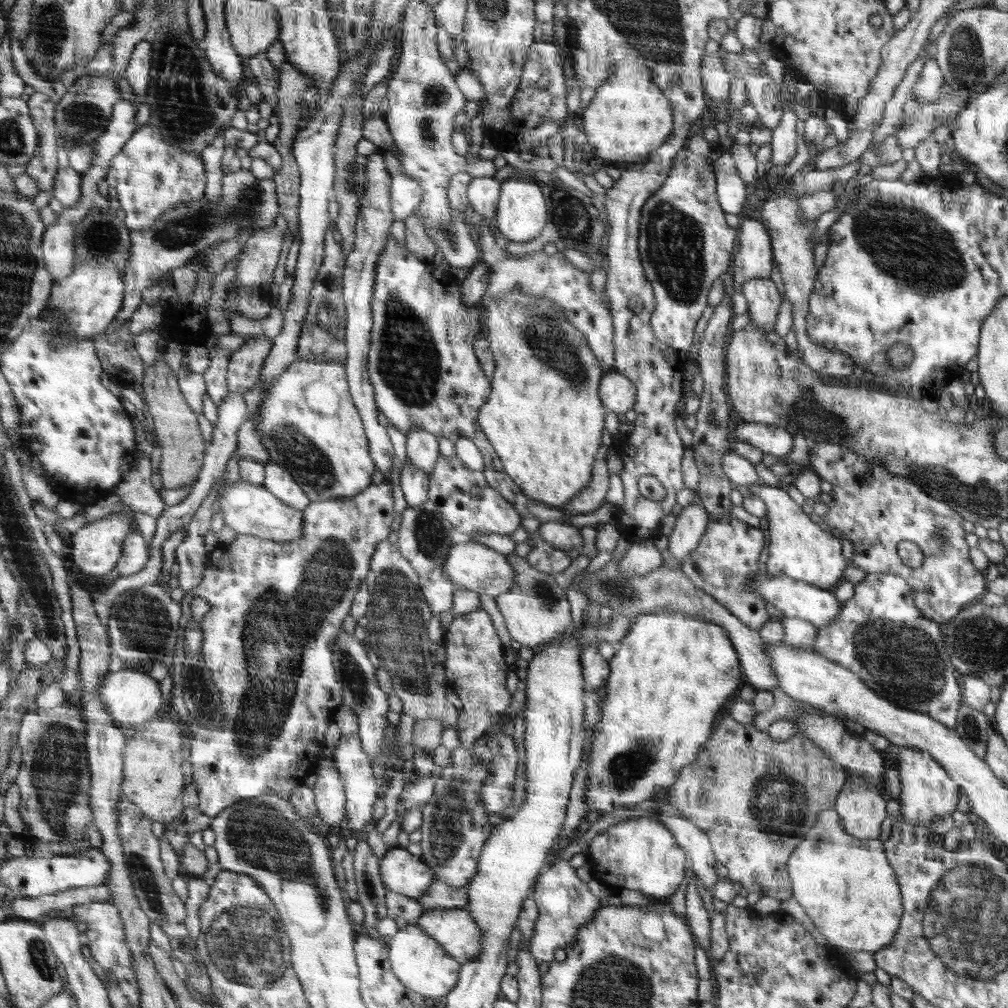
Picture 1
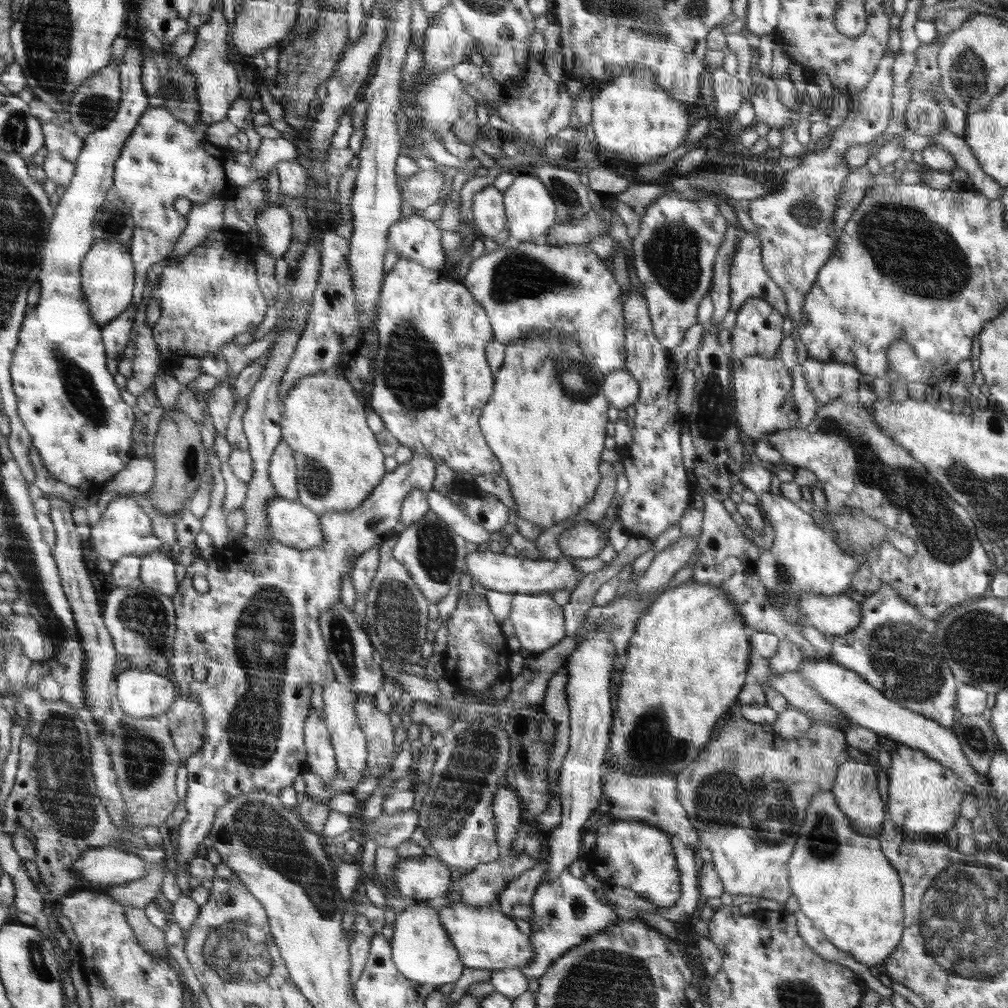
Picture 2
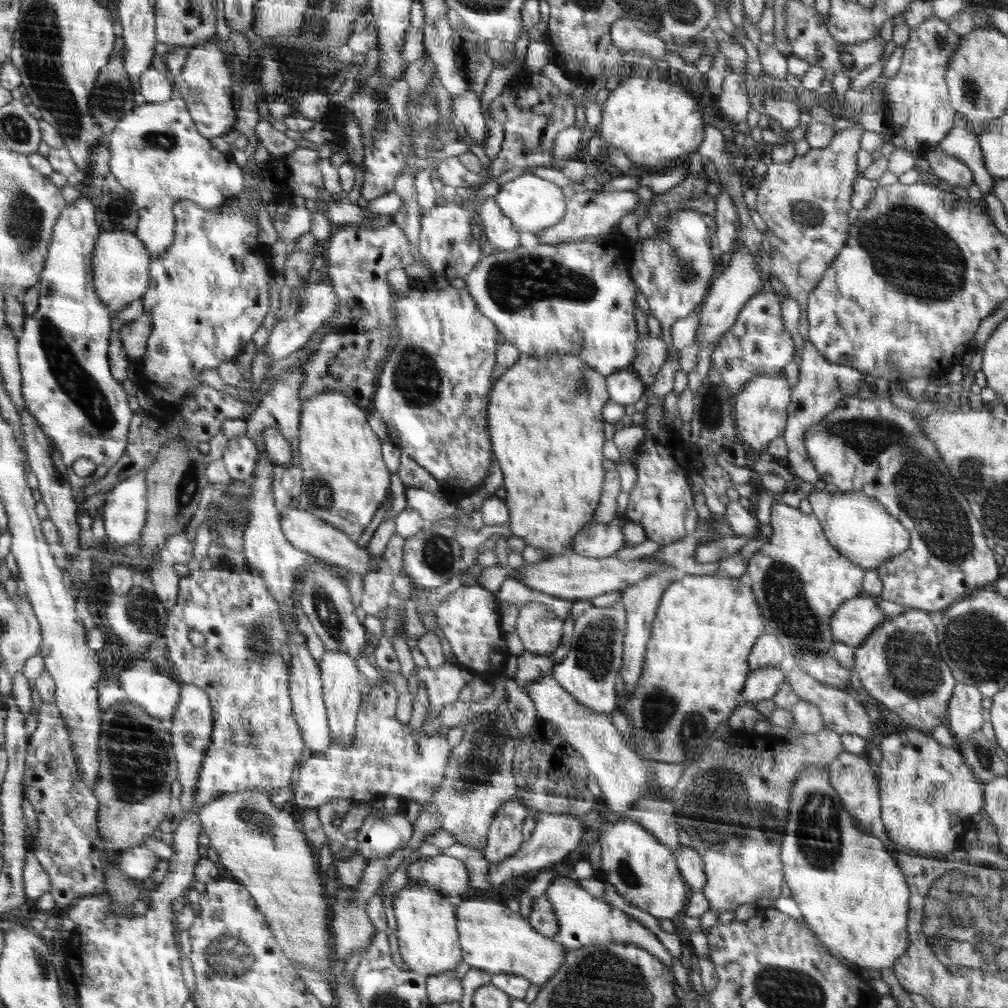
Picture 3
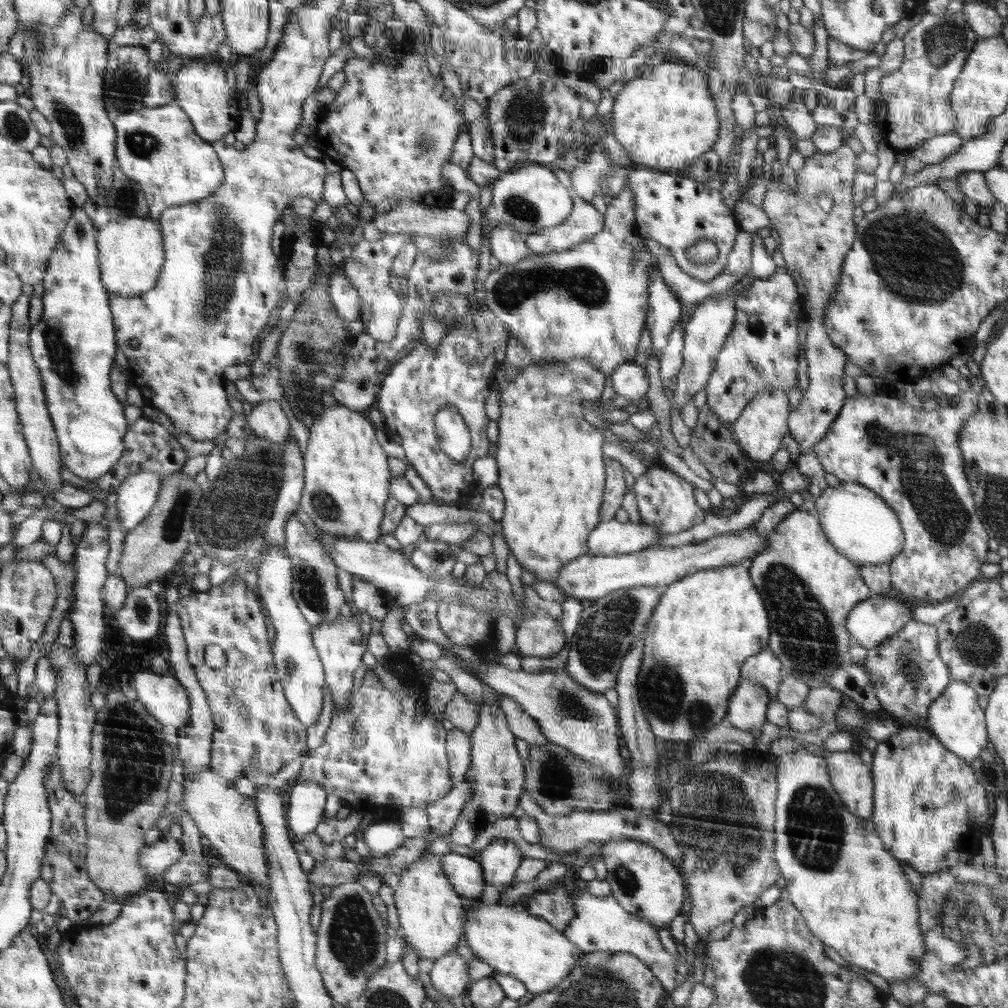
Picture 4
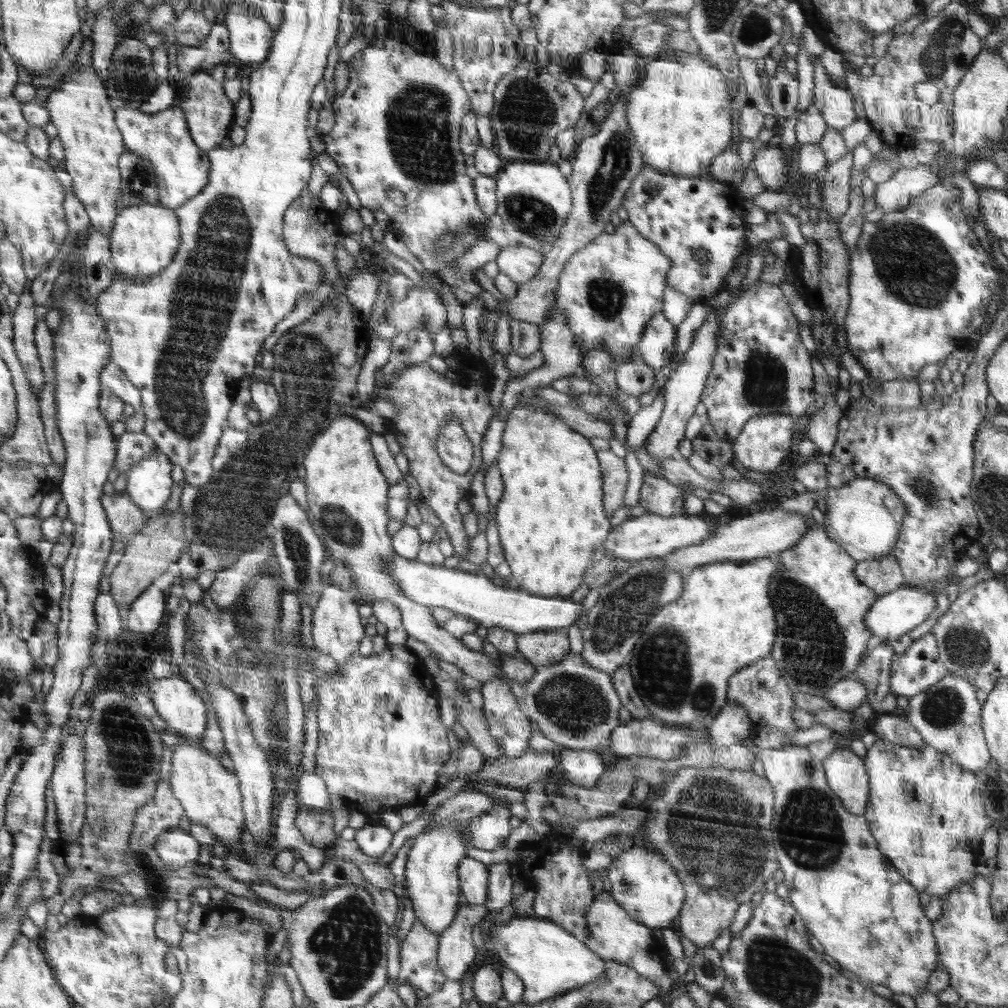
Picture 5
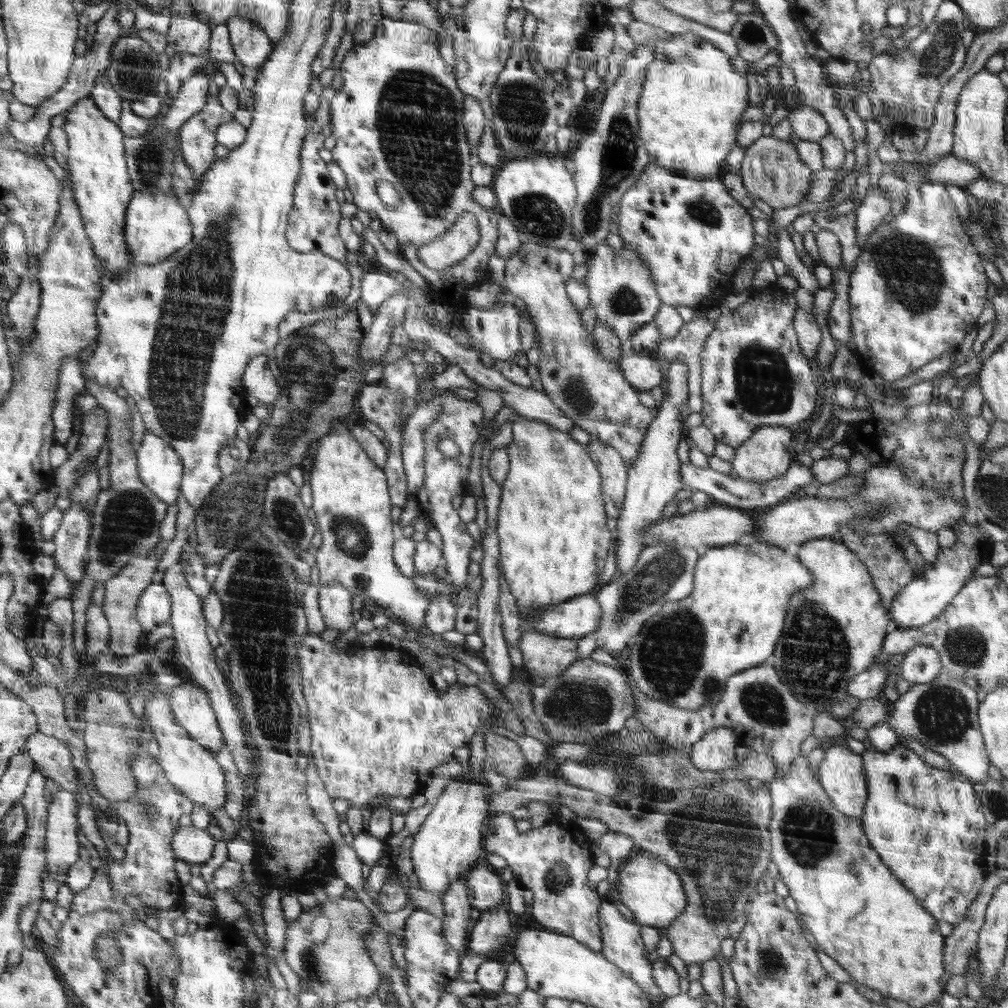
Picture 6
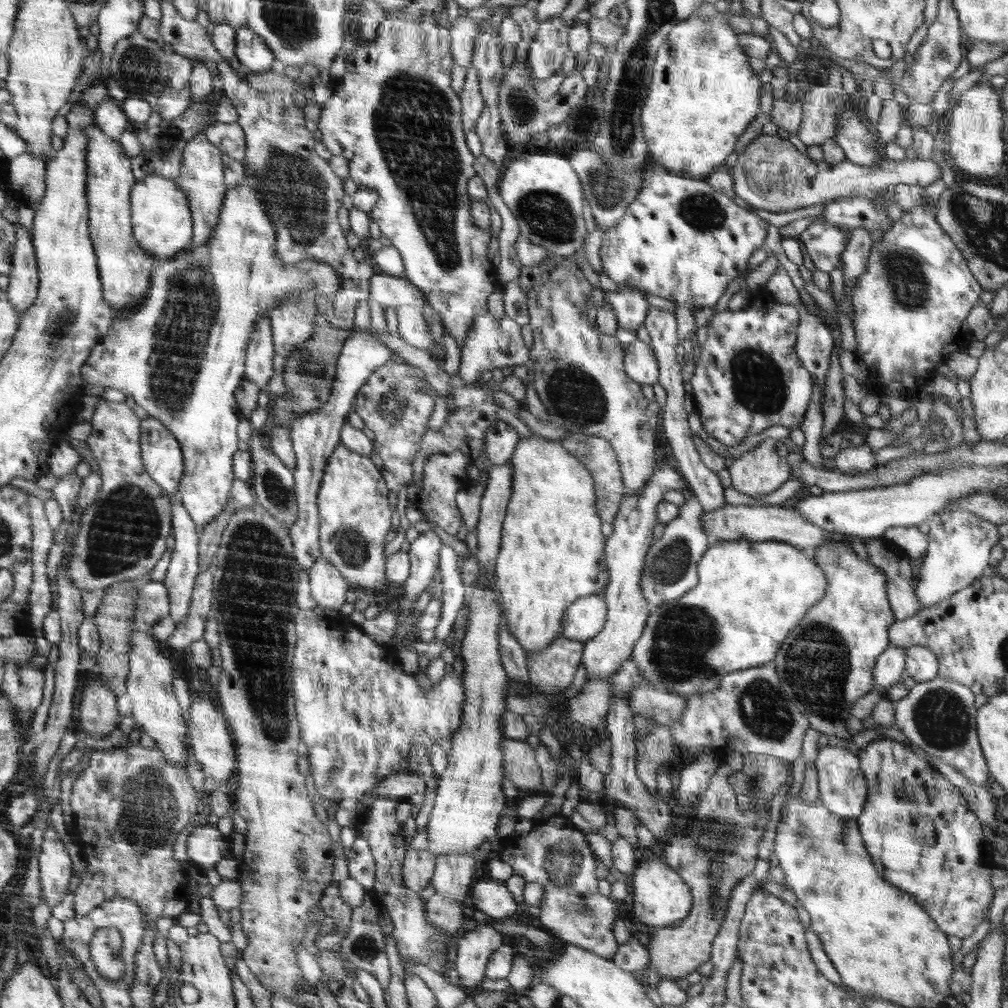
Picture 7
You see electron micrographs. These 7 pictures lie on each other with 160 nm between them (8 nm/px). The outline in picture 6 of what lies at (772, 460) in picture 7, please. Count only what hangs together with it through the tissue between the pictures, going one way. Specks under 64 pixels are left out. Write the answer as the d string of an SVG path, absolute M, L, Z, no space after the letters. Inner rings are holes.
M762 427L735 450L732 468L739 478L764 483L785 475L790 466L786 444L792 440L788 427Z

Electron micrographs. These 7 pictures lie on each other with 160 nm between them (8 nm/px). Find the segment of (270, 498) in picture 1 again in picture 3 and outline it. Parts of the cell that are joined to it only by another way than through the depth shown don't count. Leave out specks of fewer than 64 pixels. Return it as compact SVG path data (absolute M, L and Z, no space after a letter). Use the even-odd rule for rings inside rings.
M289 508L280 514L281 529L290 544L298 550L309 553L318 559L334 567L356 572L356 574L368 575L385 565L385 561L376 564L374 558L370 558L366 547L358 546L357 542L349 537L341 529L334 528L332 524L314 516L300 508Z

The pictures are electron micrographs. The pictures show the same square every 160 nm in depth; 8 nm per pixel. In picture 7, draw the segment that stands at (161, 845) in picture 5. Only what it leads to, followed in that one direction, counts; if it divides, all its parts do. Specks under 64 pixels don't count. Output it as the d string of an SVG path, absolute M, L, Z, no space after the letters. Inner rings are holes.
M204 822L190 833L186 848L190 862L210 869L225 859L230 844L215 825Z

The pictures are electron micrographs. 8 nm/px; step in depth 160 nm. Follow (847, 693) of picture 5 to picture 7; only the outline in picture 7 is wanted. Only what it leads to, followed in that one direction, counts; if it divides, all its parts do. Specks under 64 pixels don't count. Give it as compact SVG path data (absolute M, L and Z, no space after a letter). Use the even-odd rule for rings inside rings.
M890 645L880 656L875 668L876 692L887 691L905 673L905 651L902 647Z

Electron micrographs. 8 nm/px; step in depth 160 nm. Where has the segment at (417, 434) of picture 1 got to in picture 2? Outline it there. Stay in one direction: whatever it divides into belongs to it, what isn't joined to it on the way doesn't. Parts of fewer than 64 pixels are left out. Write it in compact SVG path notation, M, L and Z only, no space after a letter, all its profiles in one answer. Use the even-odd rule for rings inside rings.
M414 453L410 462L399 465L394 472L386 475L369 499L355 510L320 514L319 523L325 536L320 547L297 551L285 548L274 539L253 542L245 537L234 546L215 549L212 561L198 558L186 568L185 578L179 582L176 594L171 596L175 610L175 639L170 675L182 689L182 700L202 707L206 733L200 750L186 761L188 787L183 803L187 817L179 826L177 853L164 859L165 866L174 877L179 866L187 869L189 860L197 856L198 844L209 836L216 812L230 799L254 791L278 795L282 788L292 786L294 778L300 774L300 766L307 760L304 734L305 718L312 707L310 684L322 684L324 688L336 675L320 629L320 618L325 615L330 603L341 598L341 578L354 568L356 560L370 548L380 549L382 544L390 542L409 494L416 489L426 494L433 490L436 466L430 455ZM196 573L206 576L210 586L208 592L198 593L192 586L192 576ZM198 634L202 634L204 640L200 641L196 637ZM264 648L268 648L270 654L264 654ZM280 650L284 652L284 664L288 668L280 668L280 662L274 662L276 656L280 656ZM264 656L270 660L264 662ZM200 663L208 666L208 677L199 683L192 678L191 670L194 664Z

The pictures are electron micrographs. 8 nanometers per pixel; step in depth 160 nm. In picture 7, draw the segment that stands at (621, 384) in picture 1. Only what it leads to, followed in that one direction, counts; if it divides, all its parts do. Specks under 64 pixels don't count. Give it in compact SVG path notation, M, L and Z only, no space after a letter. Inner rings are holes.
M636 339L625 346L625 373L634 382L653 385L658 380L658 363L646 343Z

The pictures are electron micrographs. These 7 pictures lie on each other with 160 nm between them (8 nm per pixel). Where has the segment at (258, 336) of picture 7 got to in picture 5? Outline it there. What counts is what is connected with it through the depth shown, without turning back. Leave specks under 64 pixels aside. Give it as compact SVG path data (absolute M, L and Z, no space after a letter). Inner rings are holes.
M252 376L246 381L251 392L251 403L259 414L258 425L266 424L280 412L279 398L272 383L267 383Z

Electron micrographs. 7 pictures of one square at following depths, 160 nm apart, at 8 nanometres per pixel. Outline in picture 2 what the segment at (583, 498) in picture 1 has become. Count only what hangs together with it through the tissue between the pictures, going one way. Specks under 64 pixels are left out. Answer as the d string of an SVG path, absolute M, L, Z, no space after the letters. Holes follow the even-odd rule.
M602 462L601 465L602 481L598 484L596 495L593 500L582 508L578 517L581 521L595 523L598 518L604 518L606 508L610 506L612 494L616 492L616 470L608 462Z

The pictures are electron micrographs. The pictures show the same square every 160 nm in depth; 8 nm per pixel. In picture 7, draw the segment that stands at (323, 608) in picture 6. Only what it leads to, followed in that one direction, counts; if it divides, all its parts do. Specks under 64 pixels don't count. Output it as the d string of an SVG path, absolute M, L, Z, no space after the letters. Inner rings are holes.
M322 555L318 556L308 573L312 598L318 605L331 608L332 612L338 611L351 587L342 573Z

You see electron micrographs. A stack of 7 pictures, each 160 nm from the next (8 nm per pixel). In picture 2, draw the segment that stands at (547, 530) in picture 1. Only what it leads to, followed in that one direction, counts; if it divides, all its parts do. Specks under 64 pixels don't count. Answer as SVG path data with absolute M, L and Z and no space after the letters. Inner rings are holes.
M580 521L560 534L558 546L567 559L588 559L601 557L602 550L609 546L608 538L602 535L600 527L589 521Z

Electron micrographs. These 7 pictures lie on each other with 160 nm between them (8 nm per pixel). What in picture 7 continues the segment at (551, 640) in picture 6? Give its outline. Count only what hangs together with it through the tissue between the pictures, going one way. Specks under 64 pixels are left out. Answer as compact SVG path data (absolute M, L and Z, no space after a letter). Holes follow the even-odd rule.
M558 636L545 650L528 652L530 683L547 695L562 694L573 684L584 650L585 643L582 641Z

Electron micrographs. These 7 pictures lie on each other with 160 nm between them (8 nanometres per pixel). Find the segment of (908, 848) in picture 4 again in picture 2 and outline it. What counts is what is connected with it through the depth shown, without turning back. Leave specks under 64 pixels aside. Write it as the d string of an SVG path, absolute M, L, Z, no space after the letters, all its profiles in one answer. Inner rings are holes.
M895 743L891 760L891 766L887 770L890 821L910 832L942 834L950 830L960 816L964 797L968 792L972 792L971 786L954 771L945 768L940 761L910 745Z

